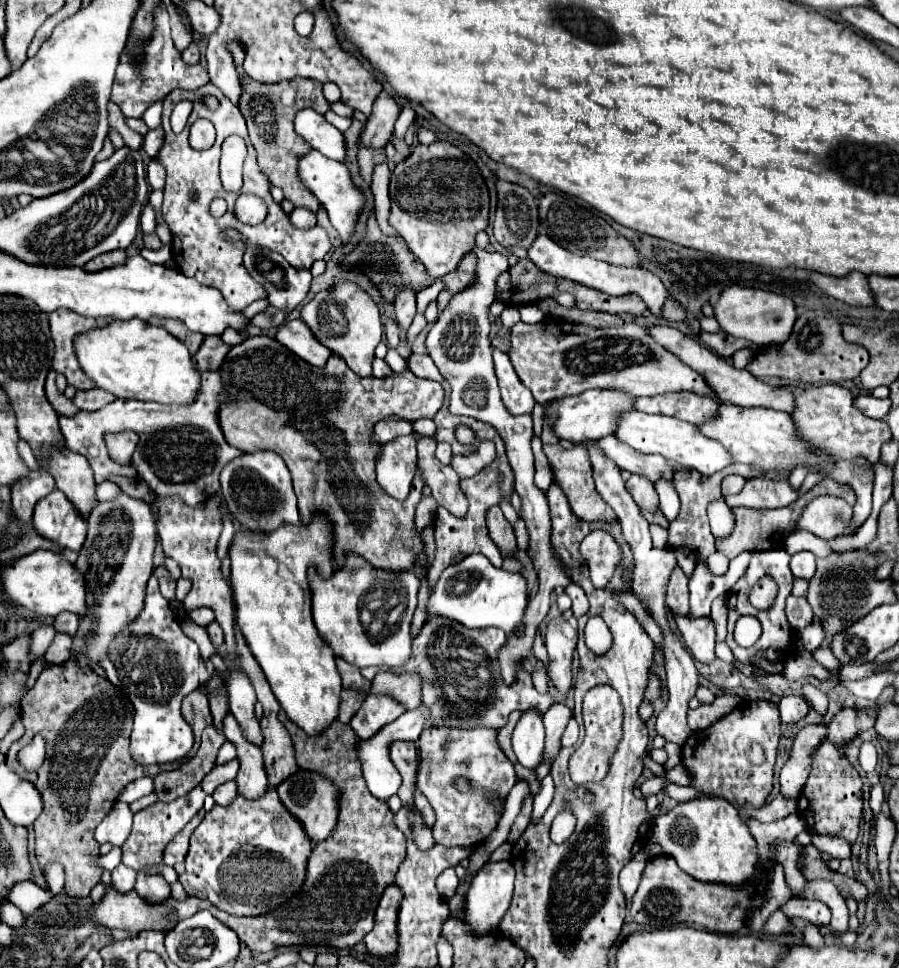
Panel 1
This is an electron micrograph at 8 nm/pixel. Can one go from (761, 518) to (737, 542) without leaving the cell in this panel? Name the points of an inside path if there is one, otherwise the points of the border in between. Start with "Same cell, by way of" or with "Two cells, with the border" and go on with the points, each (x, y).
Same cell, by way of (748, 528)

